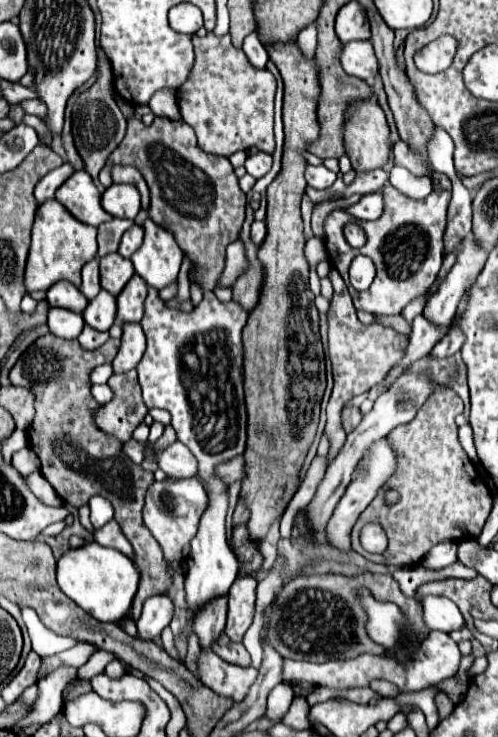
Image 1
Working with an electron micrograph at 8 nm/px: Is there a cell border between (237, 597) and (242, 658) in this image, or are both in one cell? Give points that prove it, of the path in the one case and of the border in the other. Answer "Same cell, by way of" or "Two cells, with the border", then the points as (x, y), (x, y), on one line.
Two cells, with the border (224, 634), (227, 636), (227, 639), (230, 639), (233, 643), (242, 642)

